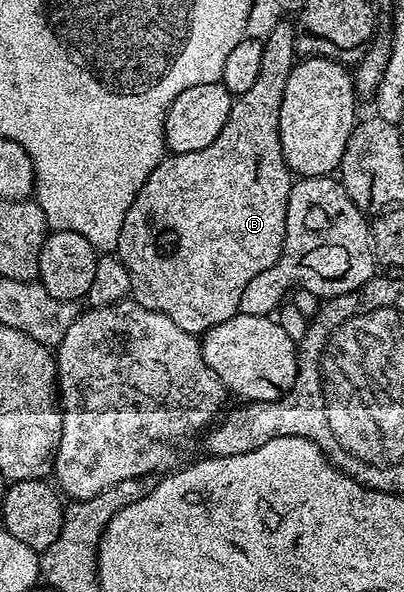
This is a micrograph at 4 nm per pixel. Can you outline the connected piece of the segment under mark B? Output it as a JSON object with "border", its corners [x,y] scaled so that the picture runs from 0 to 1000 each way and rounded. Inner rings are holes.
{"border":[[[686,39],[666,52],[666,61],[653,61],[651,71],[651,110],[641,110],[641,130],[631,130],[631,144],[611,150],[611,157],[584,162],[577,169],[577,182],[562,198],[562,211],[552,211],[552,225],[512,245],[512,252],[483,252],[483,258],[453,258],[433,262],[411,260],[379,291],[364,299],[364,306],[339,323],[334,340],[324,340],[324,353],[314,353],[314,367],[304,367],[304,387],[295,387],[285,431],[312,451],[322,465],[319,498],[329,510],[354,515],[354,522],[374,522],[384,529],[403,529],[443,556],[453,556],[465,566],[495,569],[510,559],[582,535],[597,524],[601,508],[601,488],[621,481],[629,468],[641,468],[651,454],[671,454],[671,448],[686,444],[696,432],[696,417],[705,410],[705,375],[710,373],[710,333],[720,314],[720,291],[705,267],[700,252],[691,238],[691,184],[700,177],[700,157],[710,150],[710,130],[725,122],[730,111],[730,88],[725,84],[725,39]]]}

